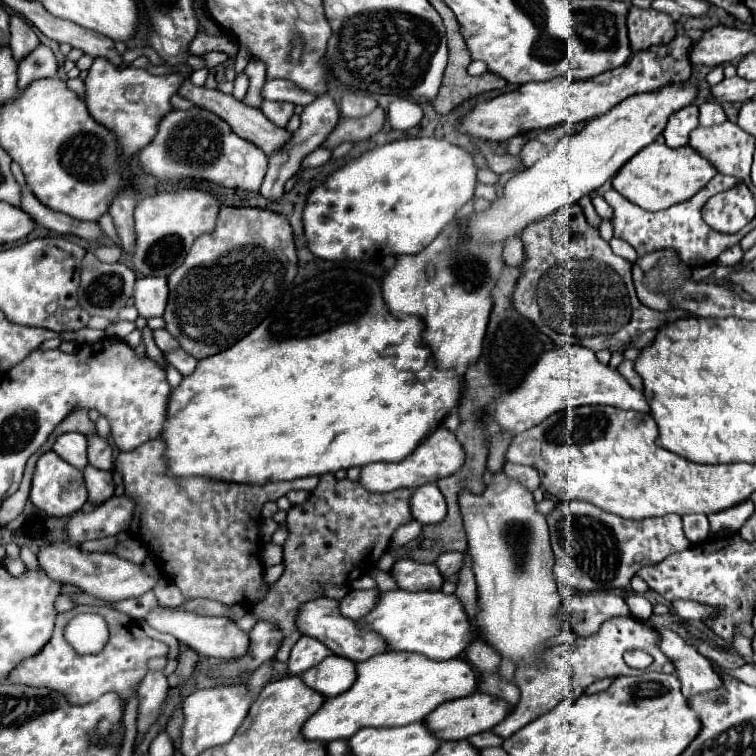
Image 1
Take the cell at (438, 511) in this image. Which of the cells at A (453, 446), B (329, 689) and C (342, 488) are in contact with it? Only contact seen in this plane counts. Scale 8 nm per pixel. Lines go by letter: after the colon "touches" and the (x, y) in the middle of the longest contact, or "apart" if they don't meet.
A: touches (423, 484)
B: apart
C: touches (409, 505)

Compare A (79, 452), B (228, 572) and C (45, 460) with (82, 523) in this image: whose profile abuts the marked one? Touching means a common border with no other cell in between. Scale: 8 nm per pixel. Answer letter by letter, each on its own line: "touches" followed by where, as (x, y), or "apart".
A: apart
B: touches (133, 510)
C: touches (75, 513)

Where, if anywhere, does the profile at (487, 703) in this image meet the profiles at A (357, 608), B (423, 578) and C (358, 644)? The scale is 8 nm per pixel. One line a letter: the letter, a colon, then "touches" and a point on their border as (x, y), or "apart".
A: apart
B: apart
C: apart

